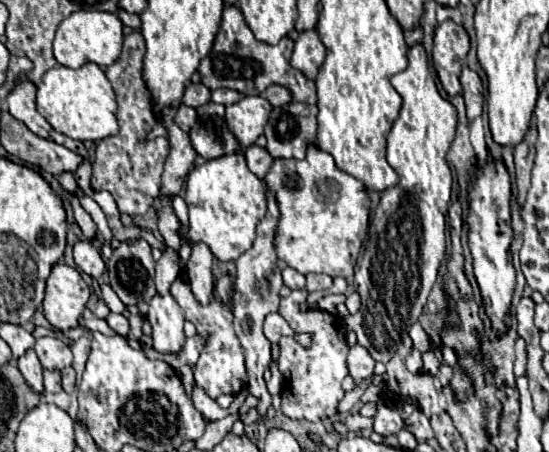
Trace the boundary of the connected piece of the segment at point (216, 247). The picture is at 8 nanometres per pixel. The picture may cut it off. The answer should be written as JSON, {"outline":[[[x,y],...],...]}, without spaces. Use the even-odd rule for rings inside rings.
{"outline":[[[226,155],[226,159],[212,159],[206,161],[200,167],[194,167],[188,175],[186,181],[186,205],[188,205],[188,213],[190,213],[190,221],[188,221],[188,243],[190,245],[198,245],[198,243],[206,243],[212,251],[212,255],[222,261],[236,261],[244,251],[248,251],[256,239],[256,225],[260,223],[260,219],[266,215],[266,195],[264,195],[264,183],[250,173],[250,169],[246,167],[246,159],[244,155]]]}

